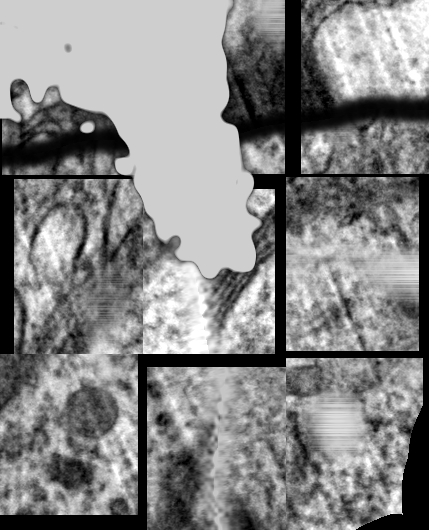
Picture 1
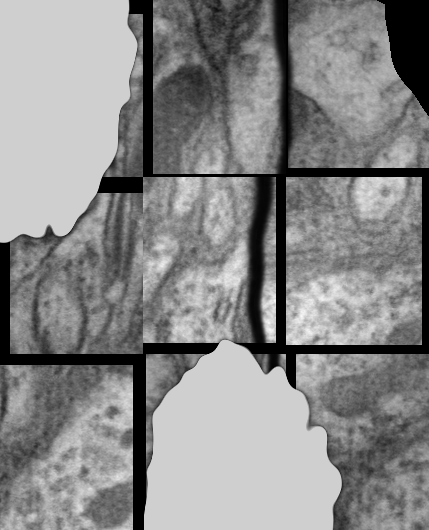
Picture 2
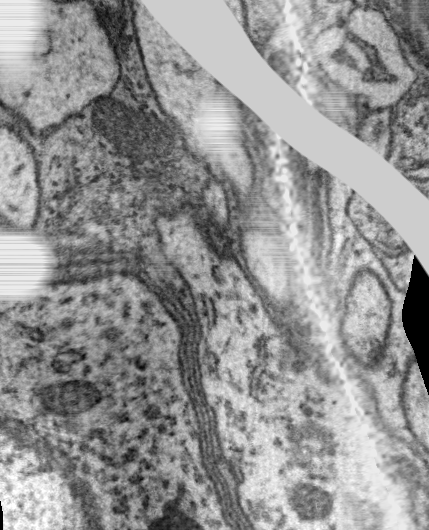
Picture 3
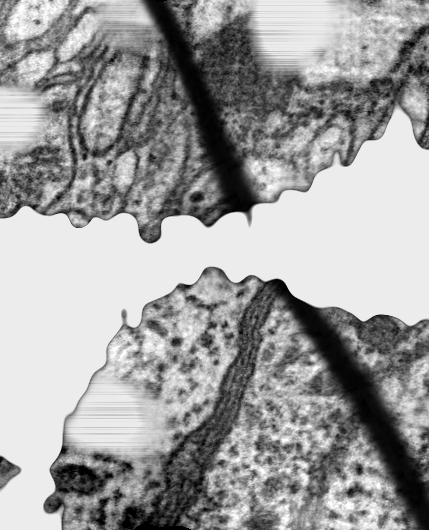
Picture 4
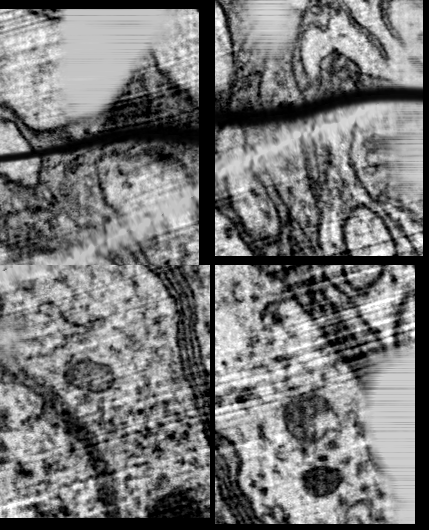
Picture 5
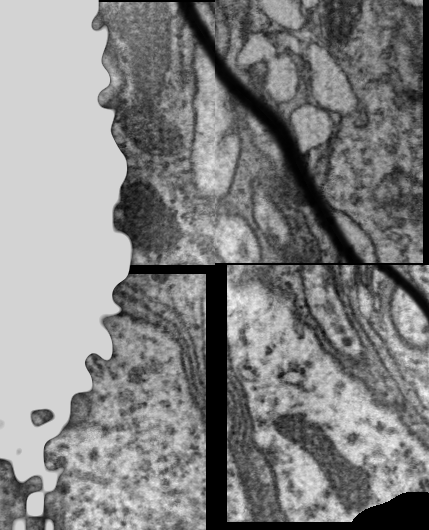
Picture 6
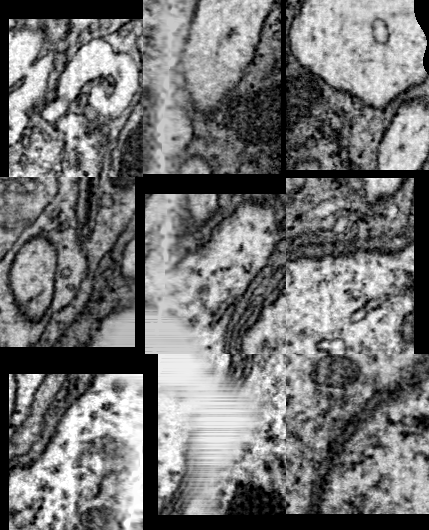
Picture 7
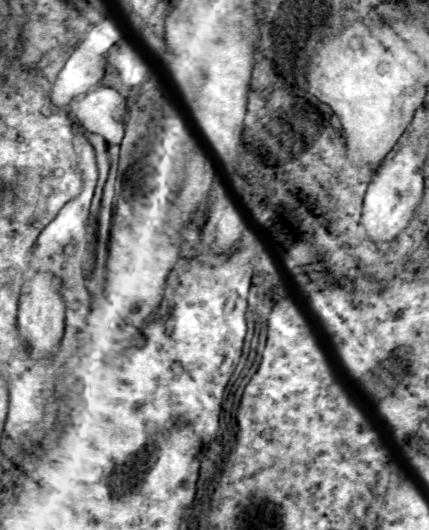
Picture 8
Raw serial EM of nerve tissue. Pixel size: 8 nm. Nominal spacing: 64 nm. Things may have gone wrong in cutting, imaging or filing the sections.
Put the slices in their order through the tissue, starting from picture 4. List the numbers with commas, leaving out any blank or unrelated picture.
4, 1, 5, 7, 3, 2, 8, 6

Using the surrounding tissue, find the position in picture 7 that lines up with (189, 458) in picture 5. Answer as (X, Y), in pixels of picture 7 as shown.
(242, 454)

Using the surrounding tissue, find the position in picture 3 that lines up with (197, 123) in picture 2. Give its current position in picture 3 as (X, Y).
(244, 129)

